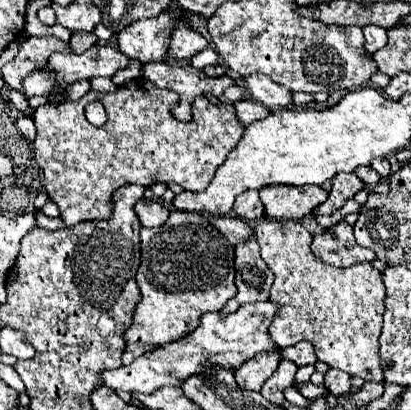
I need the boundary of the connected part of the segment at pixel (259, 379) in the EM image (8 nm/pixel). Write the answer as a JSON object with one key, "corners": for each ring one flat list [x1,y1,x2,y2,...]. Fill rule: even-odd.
{"corners":[[265,351,265,355,257,355,257,359,249,359,249,363,237,367,233,375,239,387,249,391,261,391,263,383,273,375,281,359,283,357,279,351]]}

